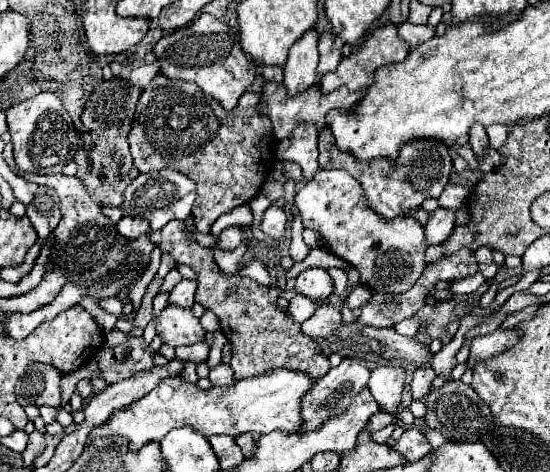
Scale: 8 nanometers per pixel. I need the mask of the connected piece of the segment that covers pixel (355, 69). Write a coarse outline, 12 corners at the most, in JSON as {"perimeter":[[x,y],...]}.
{"perimeter":[[385,23],[321,77],[323,93],[371,87],[375,71],[403,61],[409,45]]}

